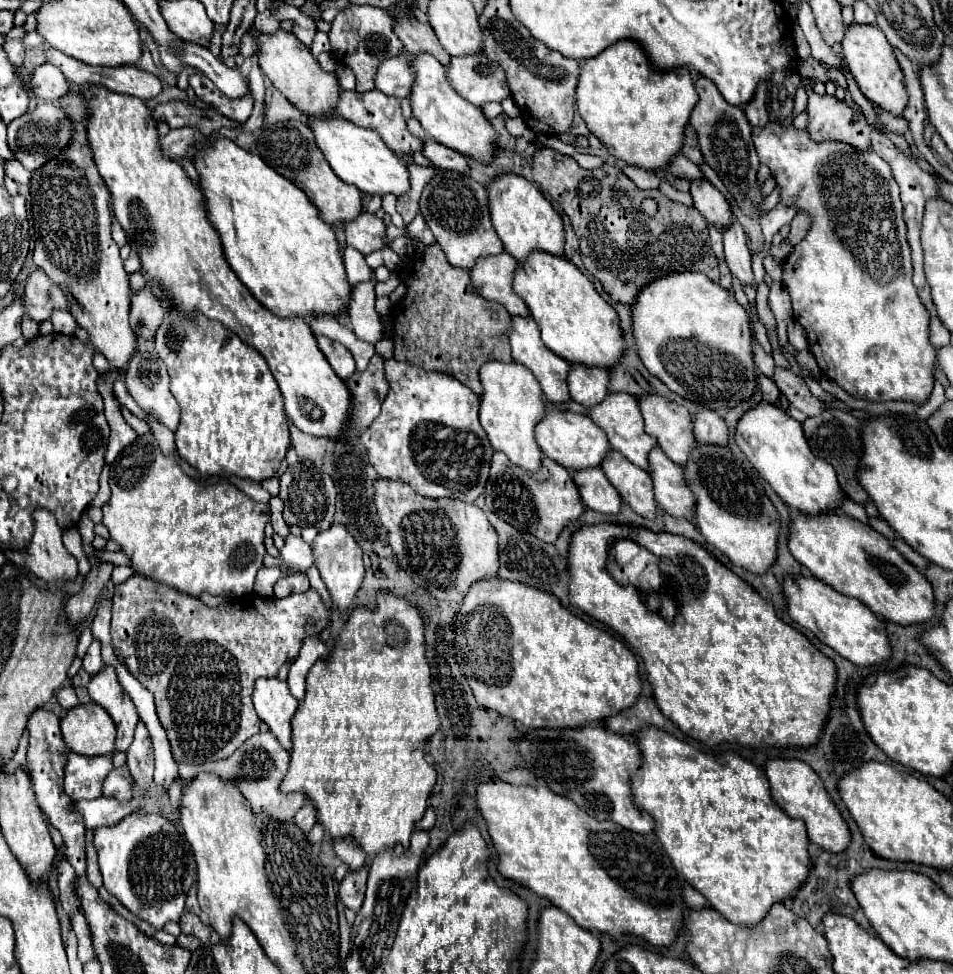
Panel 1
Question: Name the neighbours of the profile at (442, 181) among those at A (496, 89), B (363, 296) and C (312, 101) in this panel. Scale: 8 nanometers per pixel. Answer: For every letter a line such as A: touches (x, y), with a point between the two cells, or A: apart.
A: apart
B: apart
C: apart

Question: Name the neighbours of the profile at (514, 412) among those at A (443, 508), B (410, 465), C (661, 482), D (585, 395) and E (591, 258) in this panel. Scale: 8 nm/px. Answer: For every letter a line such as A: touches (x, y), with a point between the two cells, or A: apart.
A: apart
B: touches (483, 427)
C: apart
D: apart
E: apart

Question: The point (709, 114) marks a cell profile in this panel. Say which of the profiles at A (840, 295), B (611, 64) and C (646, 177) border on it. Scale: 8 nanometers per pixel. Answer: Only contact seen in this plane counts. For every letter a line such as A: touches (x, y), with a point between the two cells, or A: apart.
A: touches (754, 146)
B: touches (695, 103)
C: apart

